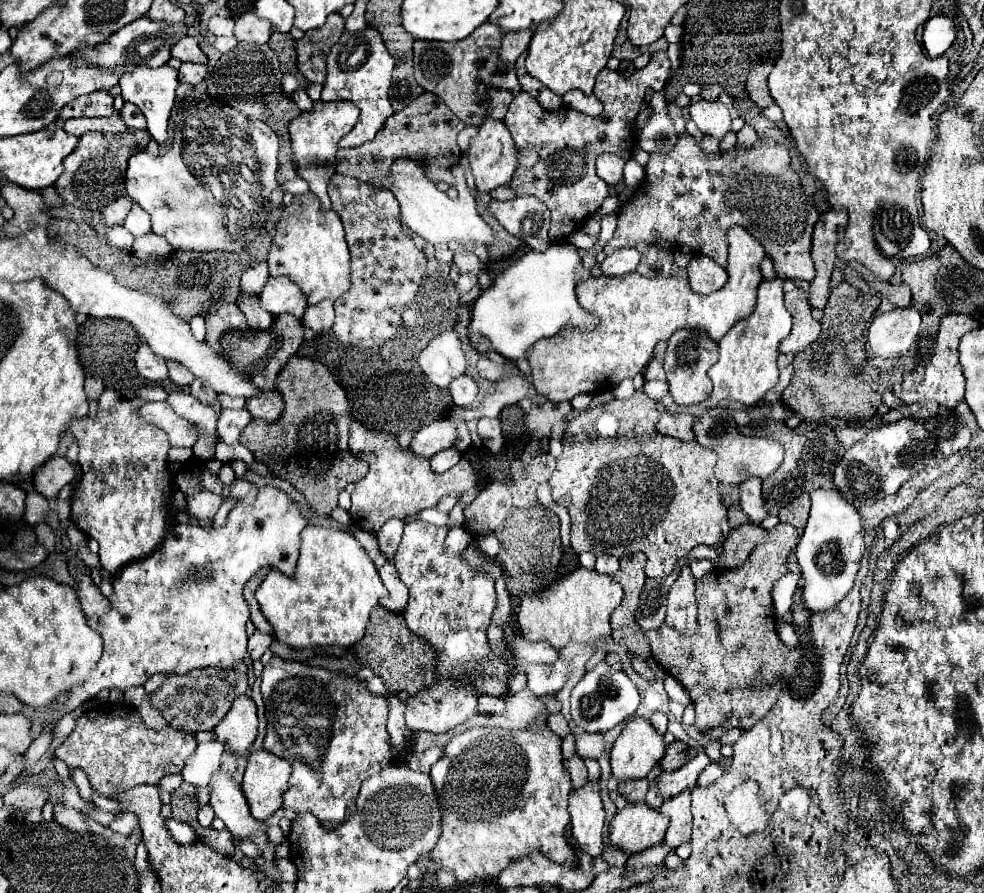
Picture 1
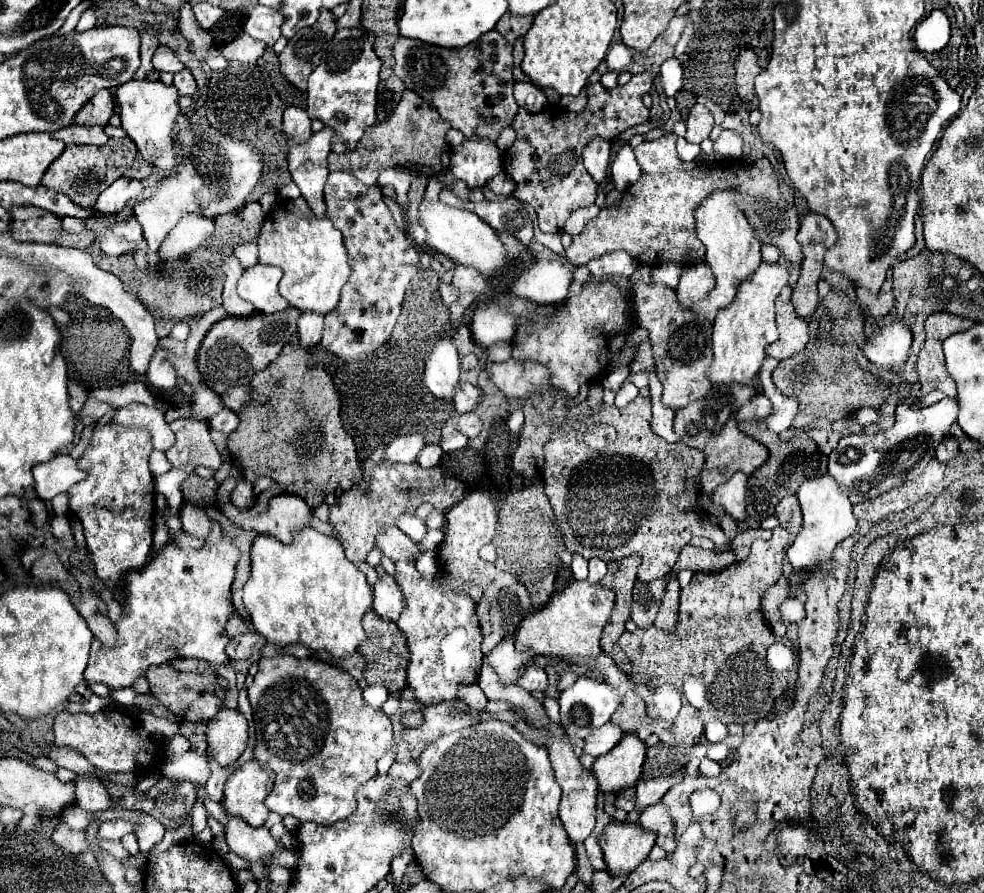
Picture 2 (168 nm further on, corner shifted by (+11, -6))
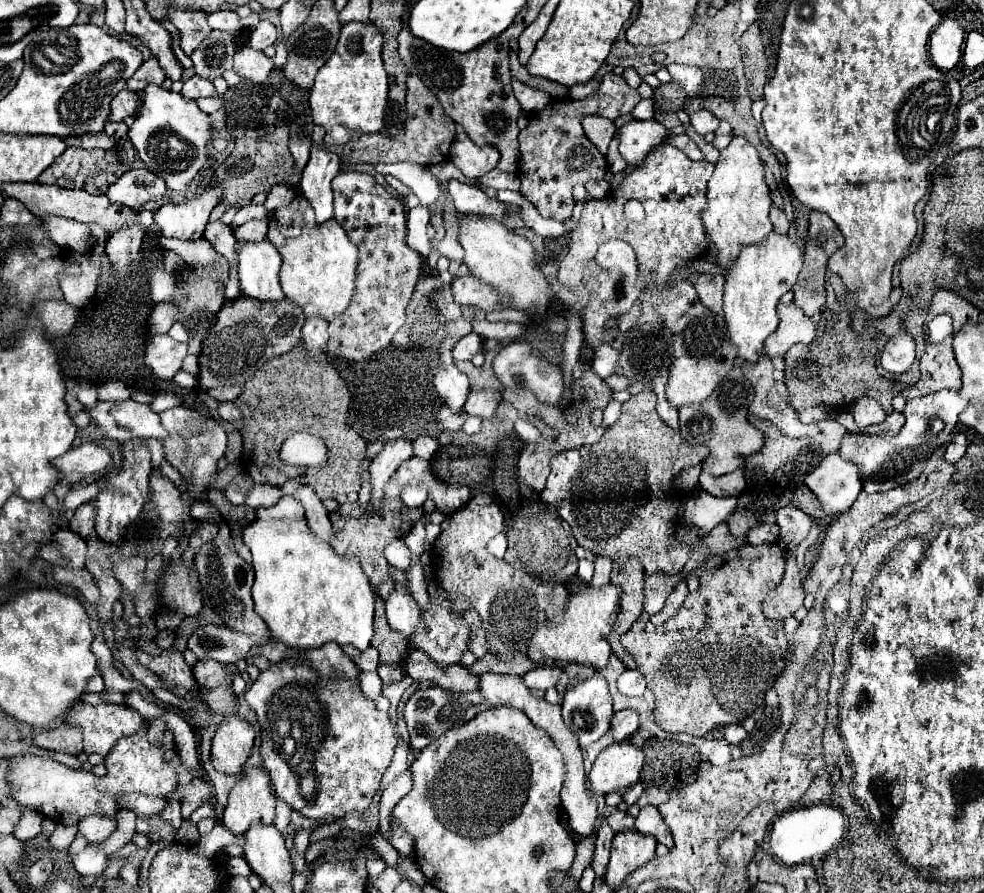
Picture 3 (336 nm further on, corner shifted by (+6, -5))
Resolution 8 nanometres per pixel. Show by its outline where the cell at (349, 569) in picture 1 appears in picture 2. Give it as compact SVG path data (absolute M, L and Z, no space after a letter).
M311 526L301 528L294 535L291 544L281 544L269 534L255 536L251 544L251 576L243 588L243 602L249 612L249 618L255 630L271 644L287 646L299 642L311 652L327 650L335 658L351 656L365 640L361 618L373 604L373 590L369 588L365 574L353 562L347 560L343 546L337 538L325 536L313 530Z

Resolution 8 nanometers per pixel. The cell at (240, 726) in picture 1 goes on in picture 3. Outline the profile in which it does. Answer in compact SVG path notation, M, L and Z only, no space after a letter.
M238 715L226 717L212 739L212 765L222 773L240 773L254 745L254 729Z

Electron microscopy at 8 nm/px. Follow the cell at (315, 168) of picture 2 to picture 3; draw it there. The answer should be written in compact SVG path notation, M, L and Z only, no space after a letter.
M318 143L312 145L310 161L302 171L300 189L316 211L316 223L332 219L332 189L330 181L340 171L340 157Z

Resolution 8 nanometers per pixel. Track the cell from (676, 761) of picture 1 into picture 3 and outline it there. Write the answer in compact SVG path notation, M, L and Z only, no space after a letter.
M648 739L644 745L646 763L640 773L642 785L666 787L668 791L678 791L692 779L696 767L700 765L698 749L692 745L682 745L668 739Z

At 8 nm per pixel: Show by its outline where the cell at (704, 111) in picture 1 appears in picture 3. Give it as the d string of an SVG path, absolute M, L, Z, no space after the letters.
M700 109L700 111L696 111L692 117L690 117L690 121L692 121L692 127L694 127L694 131L698 133L698 135L706 135L706 133L714 133L716 129L718 129L718 119L708 111L708 109Z

